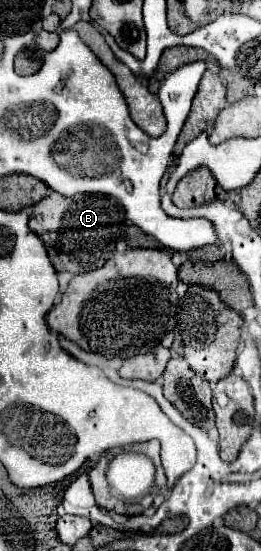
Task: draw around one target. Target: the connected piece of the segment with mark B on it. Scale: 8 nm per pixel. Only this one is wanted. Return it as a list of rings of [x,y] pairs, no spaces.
[[[52,191],[34,205],[30,215],[30,229],[44,241],[54,269],[58,273],[70,271],[72,275],[102,267],[114,251],[114,243],[124,235],[124,223],[126,215],[116,199],[88,193],[64,197]]]

